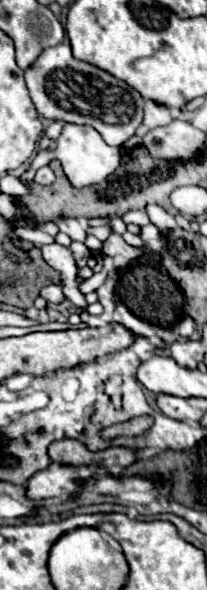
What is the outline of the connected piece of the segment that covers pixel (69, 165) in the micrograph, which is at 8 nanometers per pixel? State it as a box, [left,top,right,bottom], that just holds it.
[56,124,120,188]

